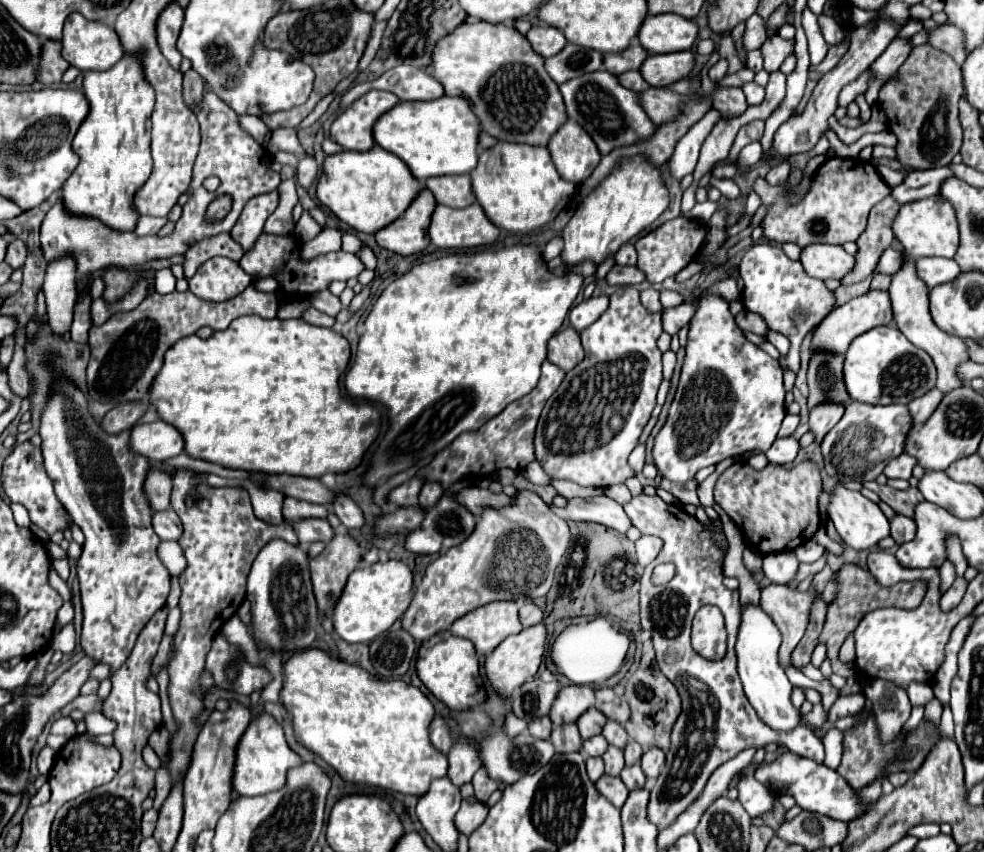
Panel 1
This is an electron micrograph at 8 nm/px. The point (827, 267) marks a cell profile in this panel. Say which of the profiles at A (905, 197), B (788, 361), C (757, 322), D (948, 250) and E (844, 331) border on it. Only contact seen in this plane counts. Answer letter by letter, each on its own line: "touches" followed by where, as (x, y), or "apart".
A: apart
B: touches (807, 273)
C: apart
D: apart
E: apart

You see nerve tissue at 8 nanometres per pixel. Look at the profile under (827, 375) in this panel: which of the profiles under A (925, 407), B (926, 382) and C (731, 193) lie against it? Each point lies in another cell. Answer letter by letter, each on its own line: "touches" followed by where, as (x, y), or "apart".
A: apart
B: touches (843, 378)
C: apart

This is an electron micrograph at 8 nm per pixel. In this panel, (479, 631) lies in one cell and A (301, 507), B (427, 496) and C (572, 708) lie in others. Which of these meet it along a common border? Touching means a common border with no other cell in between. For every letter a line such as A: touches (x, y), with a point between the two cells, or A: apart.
A: apart
B: apart
C: apart

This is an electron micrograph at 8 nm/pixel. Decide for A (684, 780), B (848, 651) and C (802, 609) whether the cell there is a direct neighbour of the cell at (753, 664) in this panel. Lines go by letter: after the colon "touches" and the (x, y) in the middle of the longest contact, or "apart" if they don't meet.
A: touches (742, 684)
B: apart
C: touches (779, 632)

